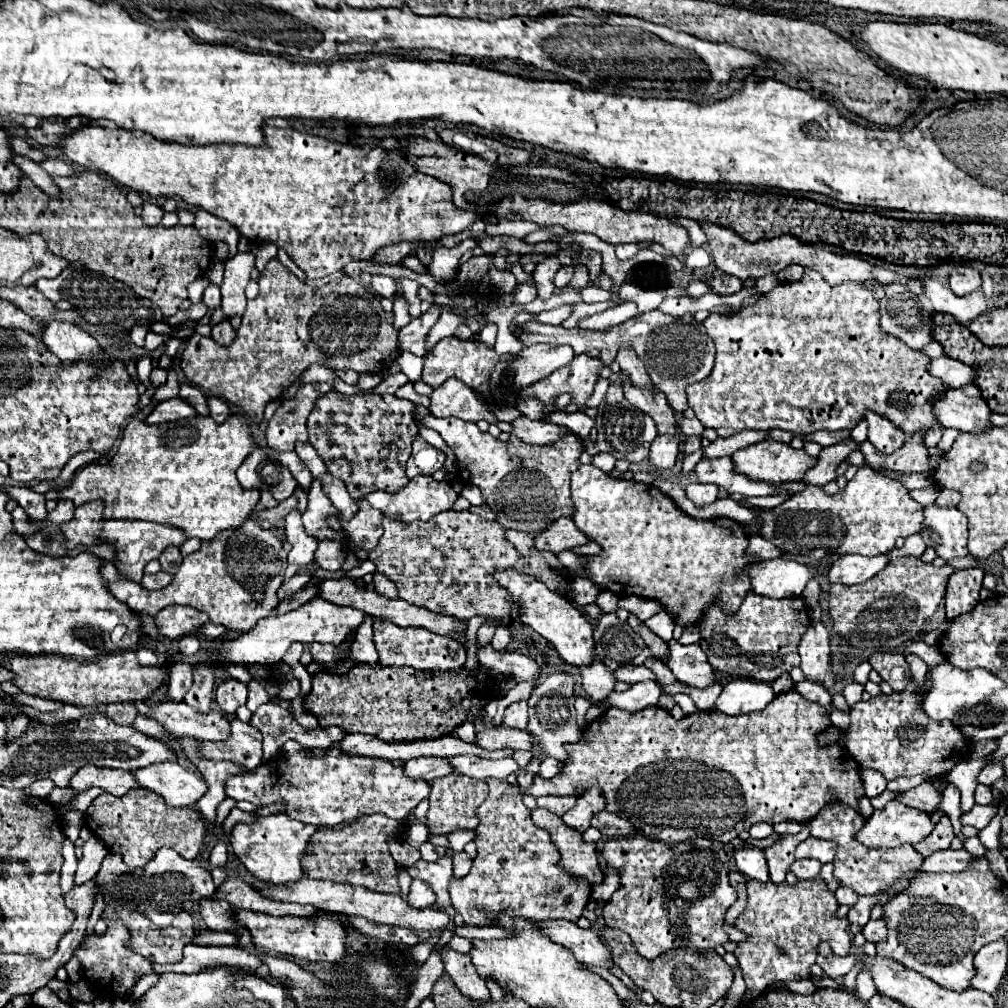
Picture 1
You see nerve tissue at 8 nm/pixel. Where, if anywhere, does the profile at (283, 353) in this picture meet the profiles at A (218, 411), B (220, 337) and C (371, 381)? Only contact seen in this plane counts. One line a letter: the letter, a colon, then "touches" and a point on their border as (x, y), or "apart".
A: touches (218, 397)
B: touches (224, 345)
C: touches (372, 373)

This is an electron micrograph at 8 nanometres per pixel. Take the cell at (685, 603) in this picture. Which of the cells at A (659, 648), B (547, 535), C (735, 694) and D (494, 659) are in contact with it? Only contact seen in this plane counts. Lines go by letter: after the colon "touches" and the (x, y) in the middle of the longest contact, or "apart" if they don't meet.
A: apart
B: touches (579, 529)
C: apart
D: apart

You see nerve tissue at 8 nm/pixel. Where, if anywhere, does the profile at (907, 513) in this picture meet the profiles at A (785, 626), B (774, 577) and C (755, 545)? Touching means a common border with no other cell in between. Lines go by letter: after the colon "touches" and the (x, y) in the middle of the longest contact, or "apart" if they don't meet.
A: apart
B: touches (794, 560)
C: touches (773, 543)

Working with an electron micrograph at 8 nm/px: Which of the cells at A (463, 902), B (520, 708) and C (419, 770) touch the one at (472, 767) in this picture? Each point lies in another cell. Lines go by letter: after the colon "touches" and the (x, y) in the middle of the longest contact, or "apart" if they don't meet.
A: touches (497, 778)
B: apart
C: touches (450, 764)

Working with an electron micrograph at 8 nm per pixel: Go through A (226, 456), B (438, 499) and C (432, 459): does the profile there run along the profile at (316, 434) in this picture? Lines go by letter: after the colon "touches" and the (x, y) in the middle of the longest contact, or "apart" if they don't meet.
A: apart
B: touches (386, 491)
C: touches (409, 457)

